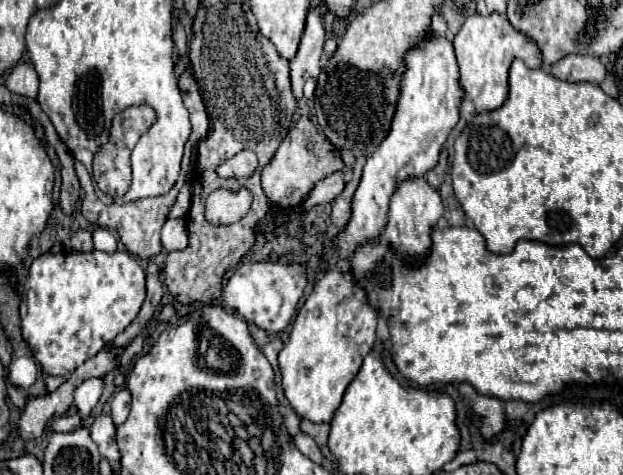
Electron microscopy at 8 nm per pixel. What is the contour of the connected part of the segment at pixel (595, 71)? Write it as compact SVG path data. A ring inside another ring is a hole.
M567 54L567 58L561 58L551 66L551 74L567 80L567 82L603 82L607 70L595 56L579 56L579 54Z

